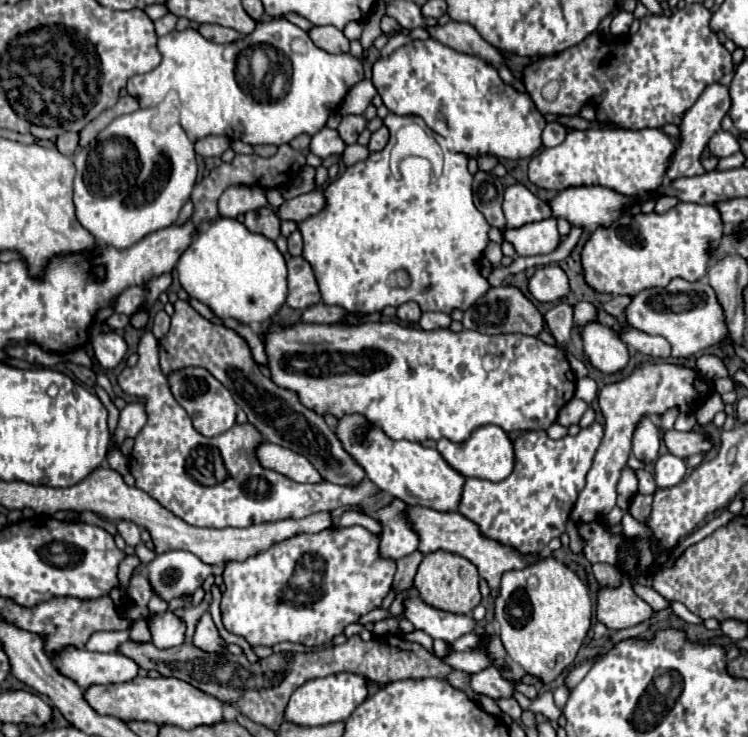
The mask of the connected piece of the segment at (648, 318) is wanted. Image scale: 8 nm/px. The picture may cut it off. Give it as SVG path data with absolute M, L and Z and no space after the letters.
M675 278L669 282L667 288L643 290L629 304L625 318L631 326L635 326L641 332L667 338L673 348L671 354L677 358L681 358L681 356L685 358L685 356L693 356L701 350L709 350L717 344L727 342L727 338L729 338L725 312L717 300L715 290L709 286L707 278L701 278L697 282L687 282L683 278Z

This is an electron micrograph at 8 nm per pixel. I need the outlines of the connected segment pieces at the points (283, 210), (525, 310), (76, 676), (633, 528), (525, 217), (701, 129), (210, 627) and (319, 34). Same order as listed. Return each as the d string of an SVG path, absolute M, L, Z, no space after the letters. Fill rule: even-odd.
M313 190L309 194L301 194L297 198L285 200L279 208L277 208L277 218L279 220L293 220L293 222L303 222L305 218L317 214L321 208L325 206L323 202L323 192L321 190Z
M497 286L491 288L475 306L465 310L463 326L467 330L475 330L481 334L525 334L525 336L537 336L543 330L543 316L535 308L535 304L517 288L513 286Z
M67 648L61 656L61 672L81 688L91 684L123 684L139 674L139 664L125 654L89 652Z
M625 514L625 516L623 516L621 526L623 526L623 532L625 532L629 538L647 538L647 536L651 536L651 528L645 526L643 522L637 522L631 514Z
M513 184L505 190L503 212L507 218L507 228L519 228L527 222L537 222L551 216L551 208L523 184Z
M719 82L711 84L699 98L699 102L695 102L695 106L691 110L687 110L687 114L683 116L681 122L681 146L675 152L673 158L673 166L667 170L667 178L669 180L677 180L677 178L689 178L689 176L701 176L705 174L703 166L699 164L699 156L705 148L705 144L709 142L709 138L721 130L721 122L723 118L729 114L731 110L731 94L729 94L729 86L723 86Z
M209 612L203 614L203 618L197 624L197 630L195 630L195 636L193 636L193 646L203 650L203 652L209 652L209 654L227 652L227 644L219 636L219 630L217 630L217 626L215 626Z
M315 26L307 34L315 46L319 46L331 54L341 54L341 52L349 50L349 40L335 26Z

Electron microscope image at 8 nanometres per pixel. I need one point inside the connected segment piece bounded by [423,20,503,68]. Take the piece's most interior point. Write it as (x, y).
(461, 36)

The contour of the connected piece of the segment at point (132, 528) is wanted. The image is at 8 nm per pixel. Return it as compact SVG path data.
M119 520L117 522L117 532L121 534L121 538L129 544L129 546L137 546L141 544L141 536L139 536L139 526L129 522L129 520Z

